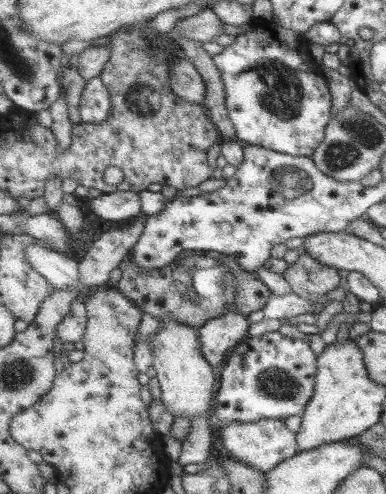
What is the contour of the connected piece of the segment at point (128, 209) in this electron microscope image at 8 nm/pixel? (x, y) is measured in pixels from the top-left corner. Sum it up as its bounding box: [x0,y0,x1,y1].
[87,191,141,221]

